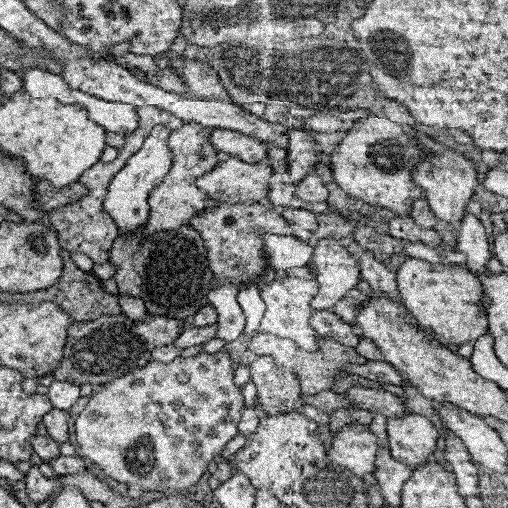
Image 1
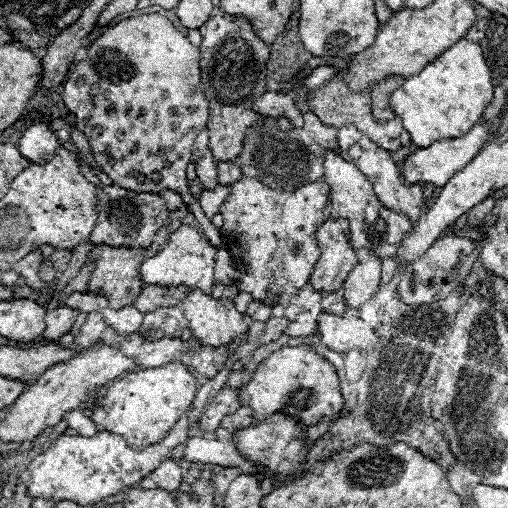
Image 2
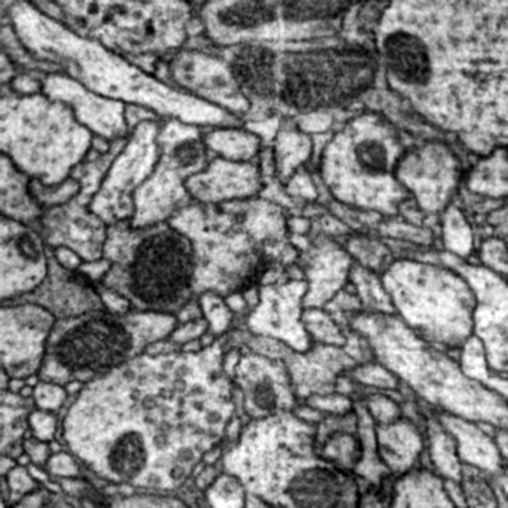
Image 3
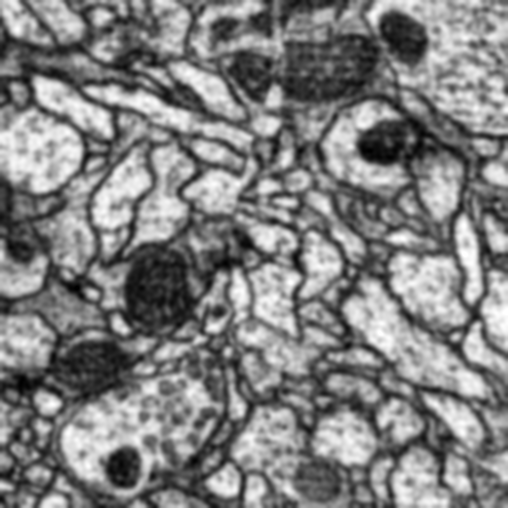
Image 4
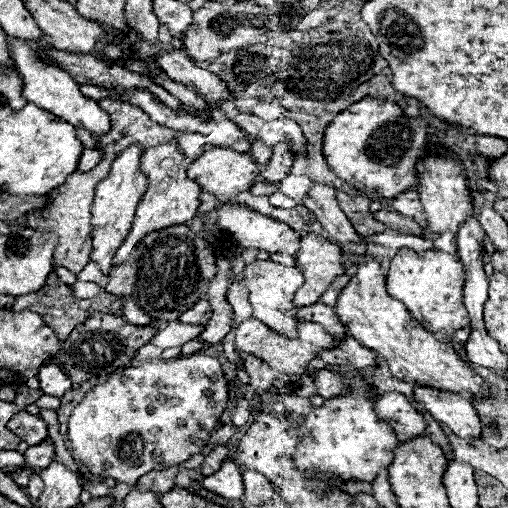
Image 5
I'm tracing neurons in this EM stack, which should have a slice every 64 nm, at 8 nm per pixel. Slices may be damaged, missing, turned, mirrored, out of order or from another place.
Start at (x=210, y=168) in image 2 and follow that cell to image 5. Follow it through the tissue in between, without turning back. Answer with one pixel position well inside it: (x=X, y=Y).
(x=175, y=335)

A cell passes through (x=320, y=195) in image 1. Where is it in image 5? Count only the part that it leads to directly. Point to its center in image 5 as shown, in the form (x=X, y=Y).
(x=296, y=186)

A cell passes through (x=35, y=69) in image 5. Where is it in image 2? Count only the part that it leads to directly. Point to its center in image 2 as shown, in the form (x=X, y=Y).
(x=435, y=164)

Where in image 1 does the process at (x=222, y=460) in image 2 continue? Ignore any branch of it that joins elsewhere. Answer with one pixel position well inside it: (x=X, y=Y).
(x=471, y=236)

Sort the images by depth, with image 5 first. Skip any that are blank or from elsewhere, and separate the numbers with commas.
5, 4, 1, 3, 2

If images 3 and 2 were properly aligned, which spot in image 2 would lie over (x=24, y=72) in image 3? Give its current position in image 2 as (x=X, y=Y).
(x=506, y=104)

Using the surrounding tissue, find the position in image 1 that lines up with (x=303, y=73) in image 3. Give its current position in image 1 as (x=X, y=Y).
(x=290, y=73)

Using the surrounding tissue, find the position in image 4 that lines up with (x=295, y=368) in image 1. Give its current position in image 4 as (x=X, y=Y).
(x=285, y=357)

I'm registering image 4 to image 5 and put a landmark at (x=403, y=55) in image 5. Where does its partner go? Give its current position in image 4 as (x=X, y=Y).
(x=401, y=53)

